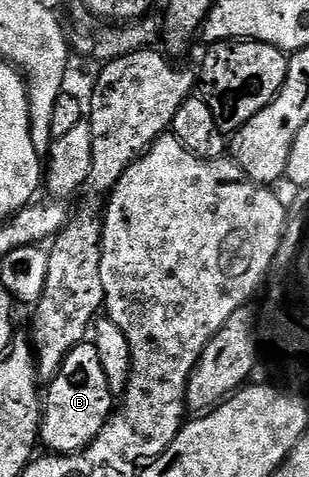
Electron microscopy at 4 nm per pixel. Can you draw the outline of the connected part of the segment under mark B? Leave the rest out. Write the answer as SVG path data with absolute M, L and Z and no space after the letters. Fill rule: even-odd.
M93 341L81 342L64 360L60 372L44 390L44 405L42 408L42 425L40 427L40 442L51 454L79 454L104 428L110 415L116 409L116 396L108 388L108 380L104 377L104 368L100 365L100 352L96 352Z

